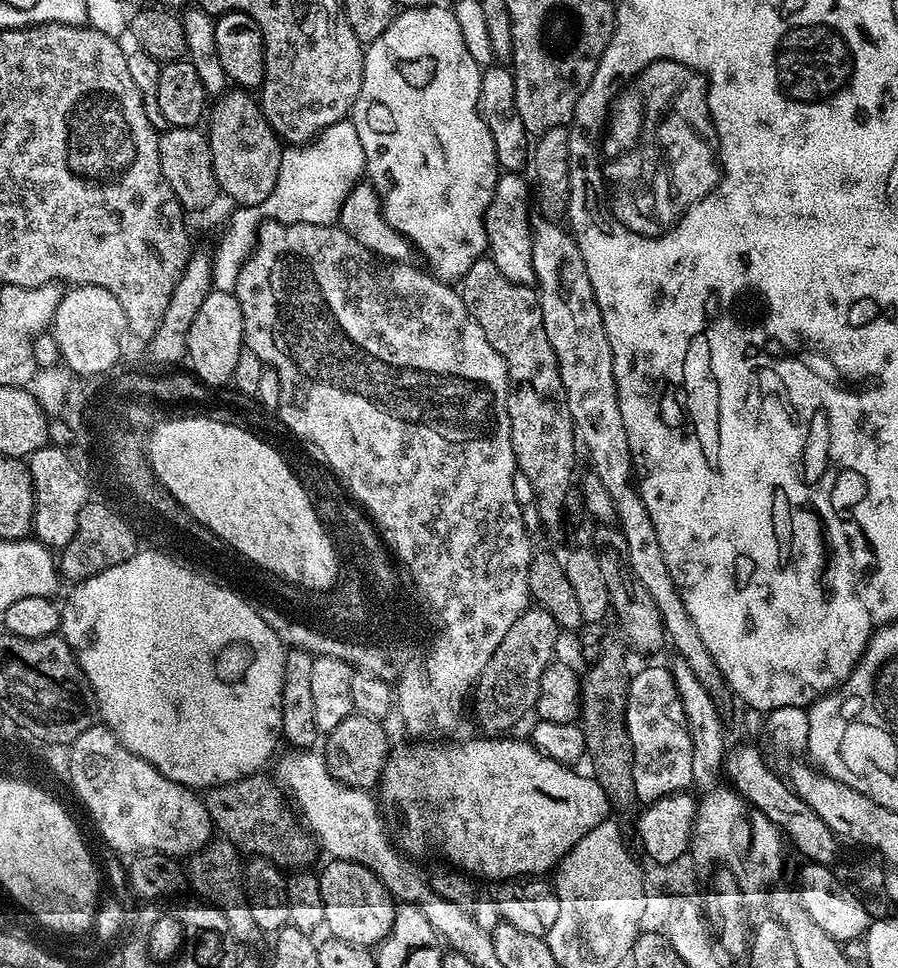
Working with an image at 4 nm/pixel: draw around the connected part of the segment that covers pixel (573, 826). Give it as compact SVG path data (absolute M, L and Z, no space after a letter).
M477 738L478 740L464 740L461 744L440 744L444 742L412 742L412 745L409 748L400 748L391 753L389 755L388 761L386 762L386 766L384 767L384 776L380 779L380 783L378 785L378 800L382 805L383 811L385 813L391 814L391 812L397 812L400 815L400 820L404 823L404 844L403 847L407 849L409 853L413 857L420 858L420 855L423 854L427 848L436 847L438 851L441 852L442 855L445 856L446 859L449 860L451 867L453 869L459 870L461 873L467 874L469 877L477 878L476 876L481 876L484 880L508 880L504 882L512 882L517 878L540 878L545 874L544 872L551 873L553 869L559 865L560 861L564 859L565 856L568 855L569 850L571 850L580 839L583 838L586 834L590 834L592 830L598 827L599 824L603 824L605 820L609 819L610 816L610 805L608 802L608 795L606 794L606 790L602 790L602 786L598 781L593 778L591 775L585 774L585 776L579 776L578 773L575 772L575 767L569 766L567 763L552 760L548 756L544 755L543 752L539 752L536 749L535 744L529 742L527 739L524 740L508 740L512 738Z

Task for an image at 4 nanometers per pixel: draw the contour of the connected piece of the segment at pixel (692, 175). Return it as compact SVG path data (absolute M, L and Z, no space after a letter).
M673 60L654 62L631 77L616 93L608 113L606 131L602 136L602 167L607 203L616 220L625 224L629 232L663 236L676 227L690 206L710 195L722 175L716 127L708 109L708 81L690 66Z

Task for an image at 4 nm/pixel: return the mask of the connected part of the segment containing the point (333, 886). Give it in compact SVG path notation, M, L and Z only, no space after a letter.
M329 859L324 869L319 869L322 886L322 902L326 902L327 931L335 939L350 942L354 946L375 949L392 934L396 925L397 901L386 886L369 868L358 862Z

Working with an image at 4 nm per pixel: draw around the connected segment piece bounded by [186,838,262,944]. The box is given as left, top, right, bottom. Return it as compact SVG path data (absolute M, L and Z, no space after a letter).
M213 838L206 847L199 852L193 852L186 864L186 876L190 881L190 888L197 892L201 901L207 902L217 908L226 918L228 931L237 941L245 940L252 944L262 936L260 927L254 922L252 905L246 891L244 878L245 865L240 864L242 853L231 840Z

